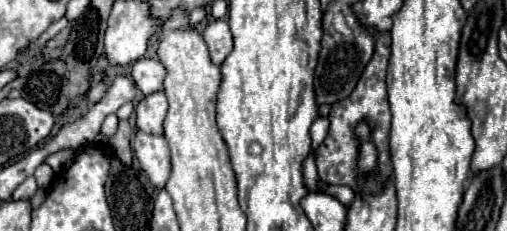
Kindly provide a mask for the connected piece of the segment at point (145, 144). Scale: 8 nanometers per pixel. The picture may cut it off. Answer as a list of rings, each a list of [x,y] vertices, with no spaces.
[[[138,130],[132,148],[152,186],[162,190],[170,176],[170,150],[164,136],[152,136]]]

